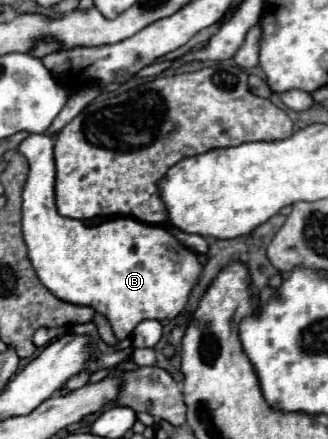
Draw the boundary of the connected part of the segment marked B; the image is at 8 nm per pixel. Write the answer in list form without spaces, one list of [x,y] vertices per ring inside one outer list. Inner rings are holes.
[[[30,133],[20,145],[22,153],[30,163],[28,181],[24,187],[22,205],[22,231],[28,245],[28,257],[40,277],[40,281],[62,301],[74,305],[90,305],[98,313],[106,315],[112,323],[114,335],[128,339],[134,327],[144,319],[174,319],[186,305],[192,287],[196,285],[202,265],[198,257],[182,247],[176,237],[172,237],[160,225],[138,223],[132,217],[114,217],[100,221],[98,225],[86,225],[80,219],[62,217],[54,205],[54,139],[46,133]]]

